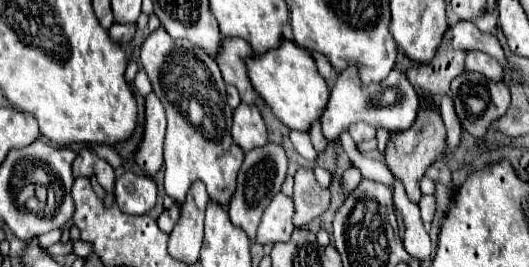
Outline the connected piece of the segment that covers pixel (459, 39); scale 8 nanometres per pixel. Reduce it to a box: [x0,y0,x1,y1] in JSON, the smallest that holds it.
[443,22,511,70]

